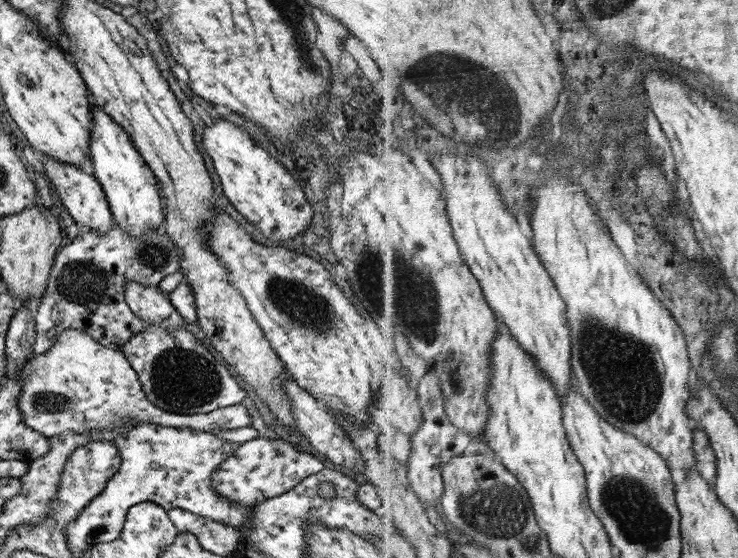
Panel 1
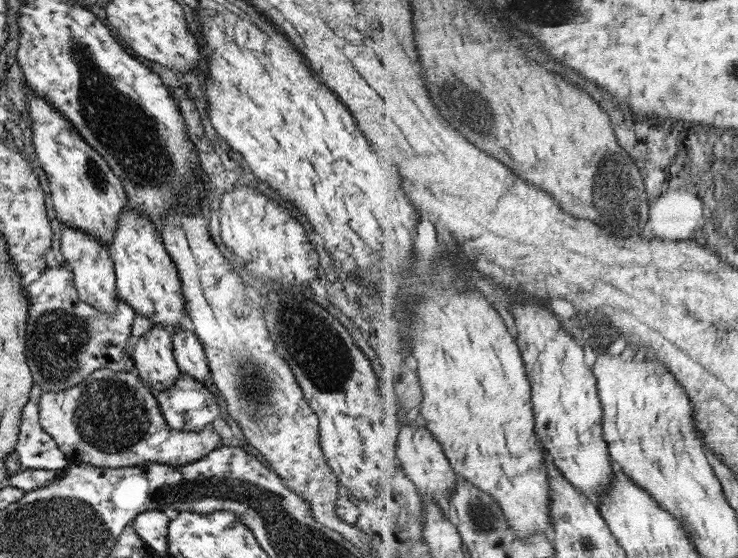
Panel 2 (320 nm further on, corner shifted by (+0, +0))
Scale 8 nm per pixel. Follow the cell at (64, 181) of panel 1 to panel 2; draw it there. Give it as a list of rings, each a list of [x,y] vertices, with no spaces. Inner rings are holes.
[[[62,226],[60,252],[64,262],[72,272],[72,281],[79,297],[85,304],[96,308],[103,315],[111,315],[116,309],[116,290],[112,260],[107,252],[107,244],[102,244],[98,238],[85,234],[80,230]]]

